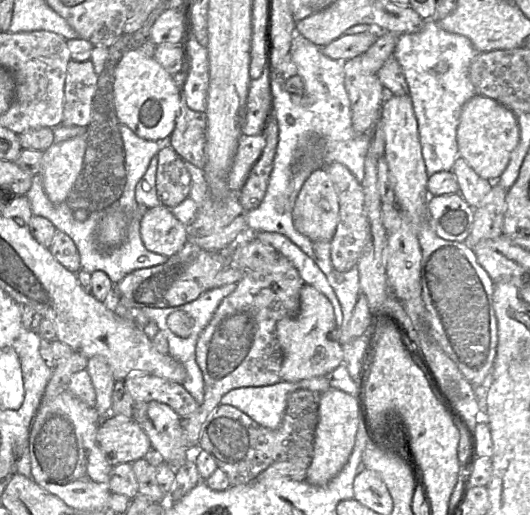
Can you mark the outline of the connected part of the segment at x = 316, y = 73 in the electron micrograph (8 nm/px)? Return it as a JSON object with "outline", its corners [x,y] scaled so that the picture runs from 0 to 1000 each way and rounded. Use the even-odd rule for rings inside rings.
{"outline":[[[557,64],[551,74],[547,105],[560,132],[560,144],[574,157],[574,183],[566,200],[551,198],[547,183],[540,175],[540,155],[528,151],[519,155],[523,163],[515,163],[517,169],[511,171],[517,198],[517,229],[525,243],[523,291],[500,383],[483,406],[464,412],[462,423],[470,445],[481,450],[525,452],[542,460],[596,511],[615,536],[619,550],[640,583],[647,608],[647,625],[642,639],[651,639],[664,617],[668,598],[681,571],[675,518],[668,517],[653,528],[636,526],[625,509],[625,472],[589,468],[568,454],[555,439],[551,408],[560,379],[581,342],[611,320],[640,315],[660,330],[677,355],[683,355],[689,340],[689,309],[698,283],[698,260],[677,260],[664,245],[660,196],[651,173],[649,120],[653,118],[636,118],[617,111],[608,101],[608,91],[594,87],[562,64]],[[572,301],[579,301],[583,311],[572,313]]]}

